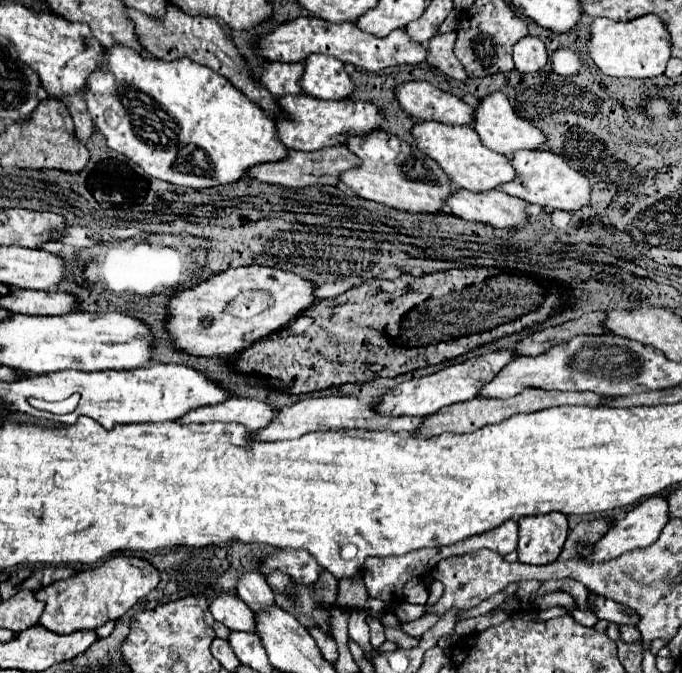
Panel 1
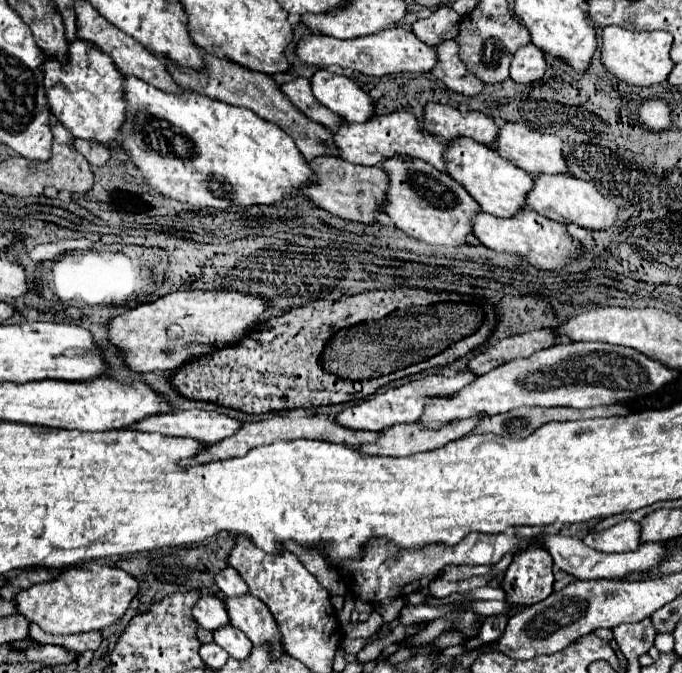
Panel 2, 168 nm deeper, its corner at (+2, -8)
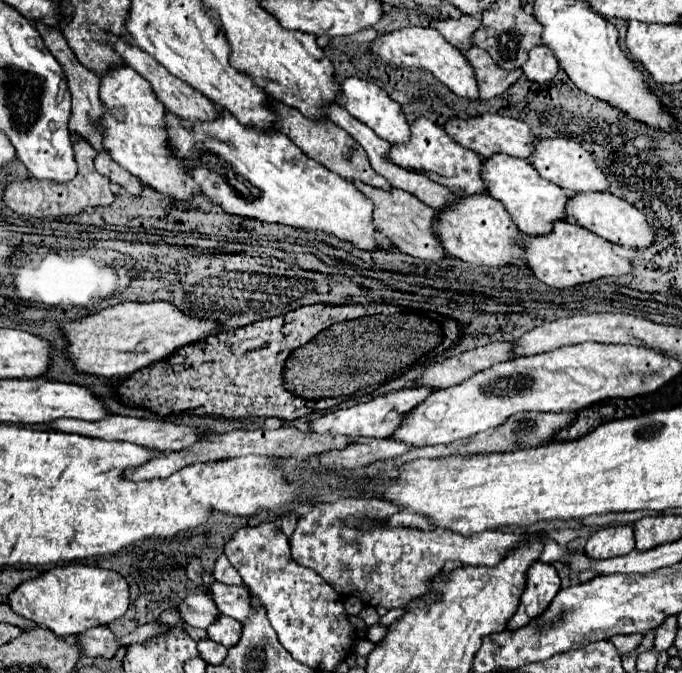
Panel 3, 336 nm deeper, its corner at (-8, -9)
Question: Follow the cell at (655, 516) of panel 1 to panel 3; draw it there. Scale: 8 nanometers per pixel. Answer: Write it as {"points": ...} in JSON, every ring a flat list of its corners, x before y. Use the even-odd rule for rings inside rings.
{"points":[[613,526,597,530,585,550,591,558,613,558,629,554,635,548,635,532,631,526]]}

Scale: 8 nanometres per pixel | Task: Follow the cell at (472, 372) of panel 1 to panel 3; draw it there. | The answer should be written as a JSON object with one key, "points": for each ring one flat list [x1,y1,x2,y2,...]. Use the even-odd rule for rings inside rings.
{"points":[[413,386,413,388,401,388,393,390,389,394,377,396,365,404,357,404,351,408,343,410,333,410,325,414,323,418,317,418,311,422,311,430,319,434,345,434,349,438,359,438,359,436,373,436,373,438,387,438,391,436,405,420,407,412,411,412,415,406,419,406,435,388,425,388,425,386]]}

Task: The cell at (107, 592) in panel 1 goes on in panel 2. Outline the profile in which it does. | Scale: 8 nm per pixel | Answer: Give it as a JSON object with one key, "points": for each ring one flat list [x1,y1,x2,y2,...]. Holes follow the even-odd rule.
{"points":[[95,561,69,567,53,581,33,585,15,595,17,613,37,623,45,633,73,635,113,625,129,607,129,601,137,595,137,581,119,567,99,565]]}

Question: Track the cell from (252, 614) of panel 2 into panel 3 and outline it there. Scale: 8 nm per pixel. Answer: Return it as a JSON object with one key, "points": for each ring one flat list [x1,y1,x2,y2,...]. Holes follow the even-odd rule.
{"points":[[213,582,211,596,213,596,221,614,231,616,239,622,245,622,253,612,251,594,247,592,245,586,225,586,225,584]]}

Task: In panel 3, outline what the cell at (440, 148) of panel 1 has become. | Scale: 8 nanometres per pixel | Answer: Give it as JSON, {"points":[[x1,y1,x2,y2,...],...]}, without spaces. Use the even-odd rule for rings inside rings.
{"points":[[493,154,491,158,483,158,481,180,485,182,487,194,497,198,505,206,515,226,525,234,531,236,547,234,551,230,551,222,565,218,565,204,567,204,565,192,557,184,543,180,535,172,535,168,523,158,505,154]]}

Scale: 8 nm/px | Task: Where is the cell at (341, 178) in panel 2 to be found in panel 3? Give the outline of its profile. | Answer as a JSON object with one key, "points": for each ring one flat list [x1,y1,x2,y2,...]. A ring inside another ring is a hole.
{"points":[[353,180,353,184,357,186,357,190,369,198,373,202,373,224,375,228,387,238,391,240,391,244,399,250,399,252,405,252,405,254,411,254,415,258,421,258,421,260,439,260,445,256,445,250,441,248,439,240,433,236,431,232,431,224,435,220,435,210,423,202,419,202,415,196,411,196,409,192,401,190,401,188,391,188,391,190,383,190,383,188,375,188,375,186,369,186,365,182,359,182,359,180]]}

